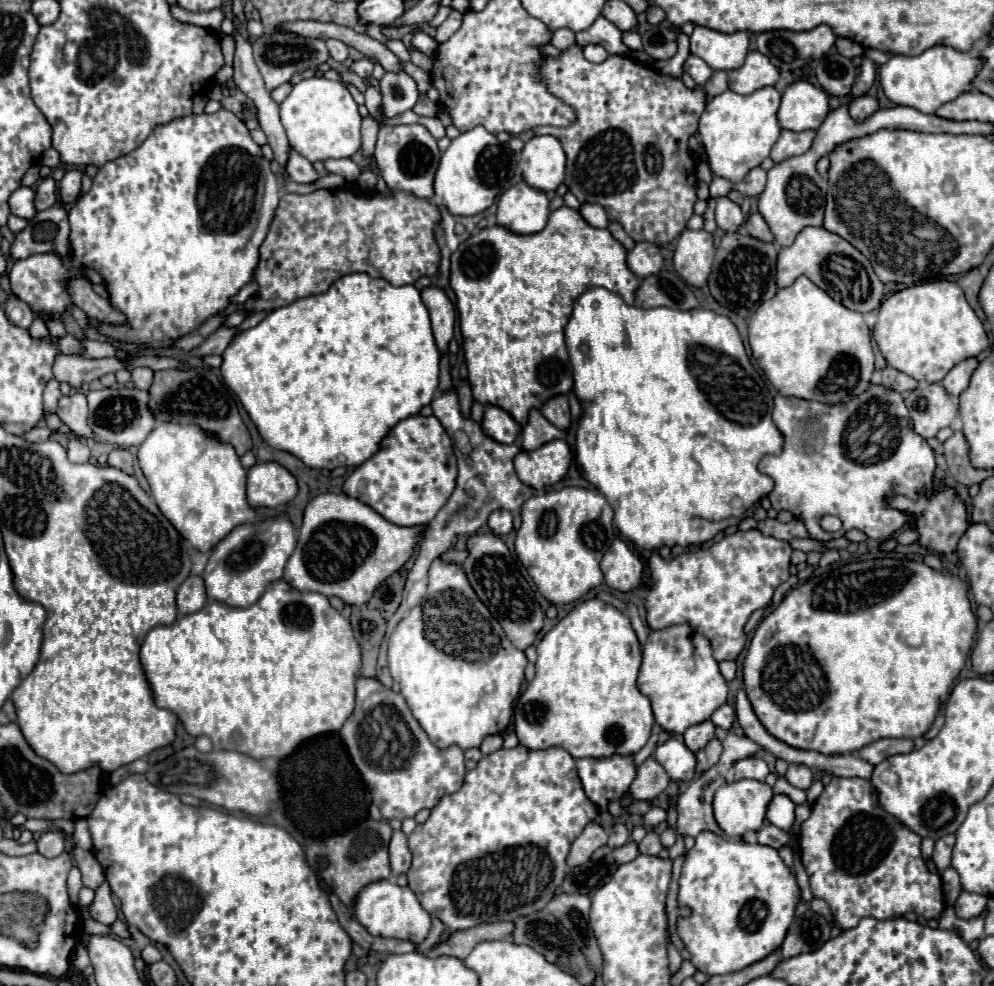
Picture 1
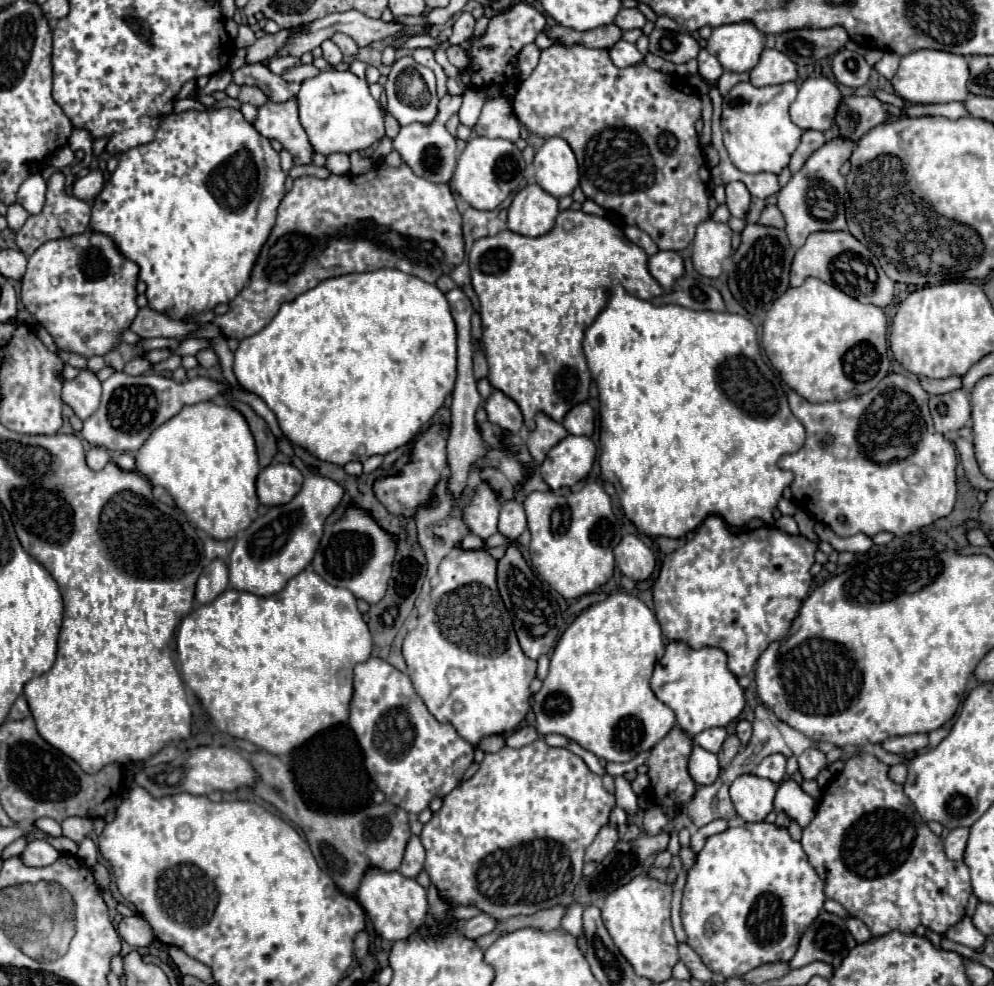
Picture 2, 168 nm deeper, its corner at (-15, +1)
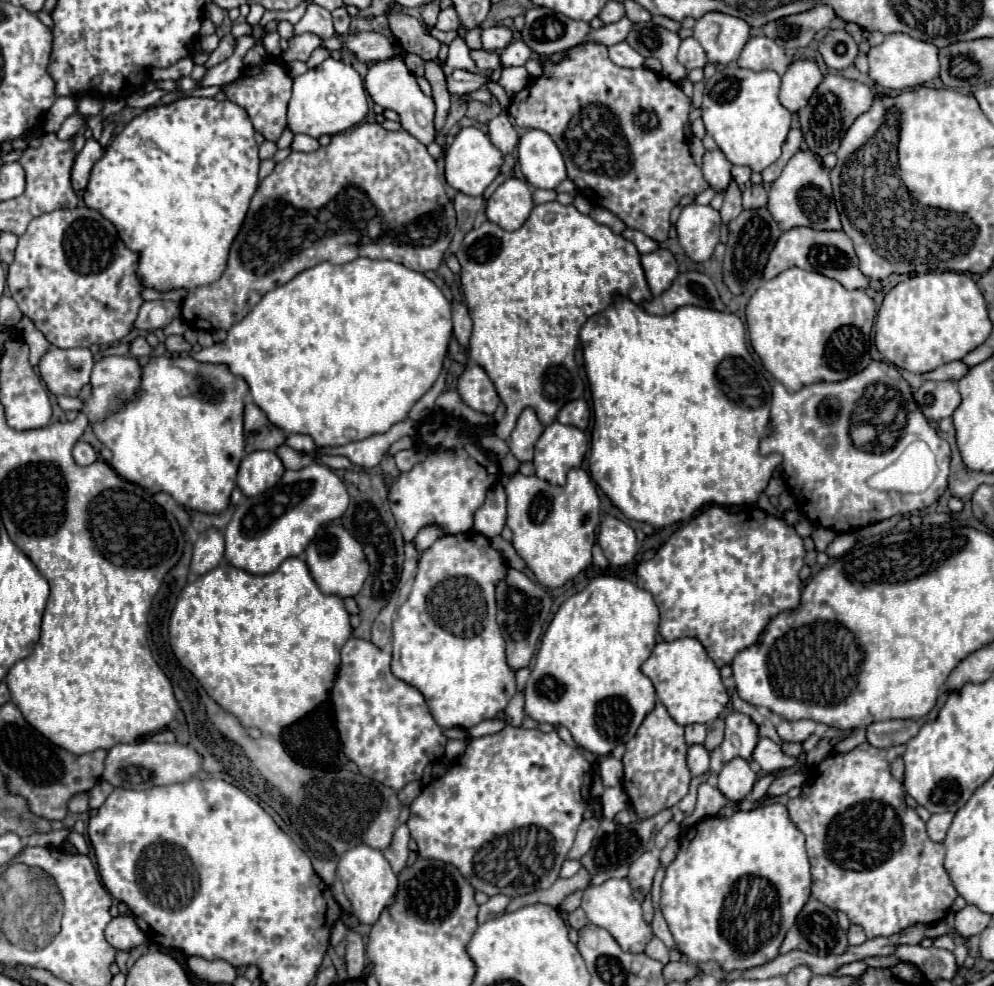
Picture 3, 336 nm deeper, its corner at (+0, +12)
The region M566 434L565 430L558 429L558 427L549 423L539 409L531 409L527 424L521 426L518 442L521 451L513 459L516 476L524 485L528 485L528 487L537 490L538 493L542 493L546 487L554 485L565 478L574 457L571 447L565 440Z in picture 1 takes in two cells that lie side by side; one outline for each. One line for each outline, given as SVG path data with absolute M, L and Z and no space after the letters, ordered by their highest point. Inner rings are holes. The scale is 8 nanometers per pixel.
M531 409L525 426L521 426L519 446L526 451L535 451L536 448L555 439L566 438L565 430L558 429L545 419L539 409Z
M565 438L552 440L535 451L521 448L513 459L516 476L524 485L544 492L546 487L565 478L573 463L570 448Z

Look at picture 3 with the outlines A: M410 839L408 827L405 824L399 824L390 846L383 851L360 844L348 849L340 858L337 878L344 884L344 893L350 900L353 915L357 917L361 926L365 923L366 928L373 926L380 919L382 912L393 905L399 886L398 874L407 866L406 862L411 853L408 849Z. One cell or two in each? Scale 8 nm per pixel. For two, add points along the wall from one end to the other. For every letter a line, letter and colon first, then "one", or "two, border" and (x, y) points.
A: two, border (382, 851), (381, 853), (390, 867), (397, 874)

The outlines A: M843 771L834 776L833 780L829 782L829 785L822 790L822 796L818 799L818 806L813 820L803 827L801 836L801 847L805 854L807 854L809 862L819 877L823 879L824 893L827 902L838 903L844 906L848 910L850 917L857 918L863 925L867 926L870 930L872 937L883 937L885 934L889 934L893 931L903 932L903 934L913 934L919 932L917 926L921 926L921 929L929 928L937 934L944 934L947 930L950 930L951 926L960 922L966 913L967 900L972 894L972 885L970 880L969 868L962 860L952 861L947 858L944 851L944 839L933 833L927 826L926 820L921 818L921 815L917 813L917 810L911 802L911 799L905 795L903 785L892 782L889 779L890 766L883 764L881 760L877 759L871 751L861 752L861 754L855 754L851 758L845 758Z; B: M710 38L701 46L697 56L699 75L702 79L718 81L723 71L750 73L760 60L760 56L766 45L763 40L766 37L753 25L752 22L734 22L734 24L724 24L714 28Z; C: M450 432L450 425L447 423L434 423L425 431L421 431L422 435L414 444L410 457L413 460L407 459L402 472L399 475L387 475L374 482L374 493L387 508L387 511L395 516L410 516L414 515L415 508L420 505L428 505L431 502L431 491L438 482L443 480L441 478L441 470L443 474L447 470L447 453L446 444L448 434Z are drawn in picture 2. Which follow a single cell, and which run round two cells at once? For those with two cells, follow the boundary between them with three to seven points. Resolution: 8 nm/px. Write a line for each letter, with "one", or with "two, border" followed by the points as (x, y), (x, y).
A: one
B: two, border (704, 45), (715, 57), (724, 70)
C: one

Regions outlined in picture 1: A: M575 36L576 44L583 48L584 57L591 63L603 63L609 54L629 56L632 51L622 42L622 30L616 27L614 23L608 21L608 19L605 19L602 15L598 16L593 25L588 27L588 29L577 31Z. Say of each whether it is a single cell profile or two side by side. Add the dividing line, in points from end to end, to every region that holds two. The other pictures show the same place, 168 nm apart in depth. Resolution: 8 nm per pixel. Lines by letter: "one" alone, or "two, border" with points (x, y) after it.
A: two, border (582, 47), (589, 43), (596, 43), (608, 54)

